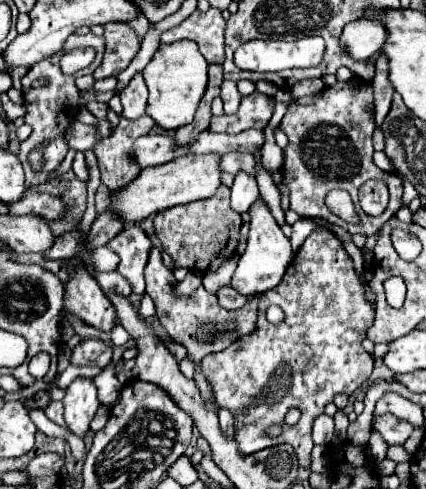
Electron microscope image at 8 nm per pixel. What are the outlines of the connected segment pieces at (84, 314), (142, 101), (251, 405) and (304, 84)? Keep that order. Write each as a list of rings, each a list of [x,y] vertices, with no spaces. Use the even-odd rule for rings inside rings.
[[[83,265],[77,267],[75,277],[69,277],[65,291],[65,313],[77,315],[87,325],[101,331],[111,331],[117,321],[115,307],[107,301],[107,295],[99,283],[85,271]]]
[[[137,73],[133,77],[133,81],[129,83],[129,87],[123,91],[121,103],[123,103],[121,115],[125,119],[133,121],[133,119],[139,119],[139,117],[145,115],[145,107],[147,107],[147,85],[145,85],[141,73]]]
[[[329,229],[313,231],[297,251],[293,263],[283,275],[283,281],[275,289],[263,293],[259,301],[259,319],[255,331],[235,341],[229,349],[207,355],[201,361],[201,371],[211,385],[215,403],[219,407],[229,409],[235,415],[235,441],[239,443],[239,451],[243,455],[273,447],[277,443],[279,445],[287,443],[297,453],[299,465],[309,469],[311,465],[309,453],[313,449],[311,425],[315,417],[323,413],[325,405],[331,403],[335,395],[339,393],[353,395],[369,379],[373,371],[373,357],[361,345],[367,329],[373,325],[373,319],[375,319],[373,307],[365,301],[365,285],[353,271],[353,261],[343,249],[341,241]],[[269,305],[277,305],[283,309],[285,313],[283,323],[273,325],[265,319],[265,309]],[[291,407],[301,411],[299,423],[295,425],[285,423],[285,415]],[[269,425],[283,425],[283,435],[277,439],[267,437],[265,429]]]
[[[303,79],[303,81],[299,81],[299,83],[291,89],[291,95],[293,95],[293,99],[299,99],[299,97],[315,95],[315,93],[319,93],[323,87],[325,87],[325,83],[323,83],[321,79]]]

